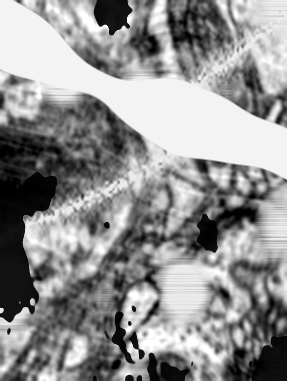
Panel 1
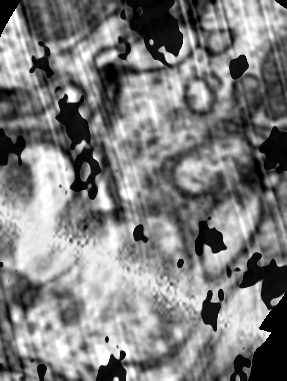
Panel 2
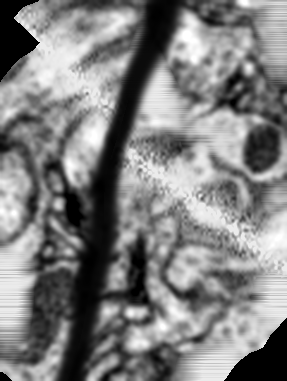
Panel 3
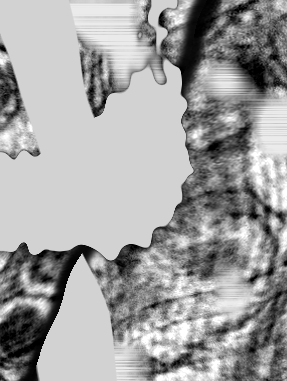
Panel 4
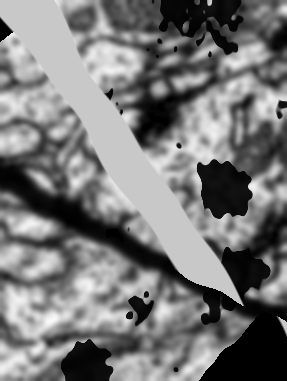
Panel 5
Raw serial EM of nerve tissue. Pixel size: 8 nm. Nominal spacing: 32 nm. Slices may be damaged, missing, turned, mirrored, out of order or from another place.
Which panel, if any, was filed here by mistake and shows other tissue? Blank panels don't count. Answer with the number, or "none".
1

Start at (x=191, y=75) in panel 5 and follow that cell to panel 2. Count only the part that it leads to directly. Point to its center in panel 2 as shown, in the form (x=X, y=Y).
(x=106, y=60)

